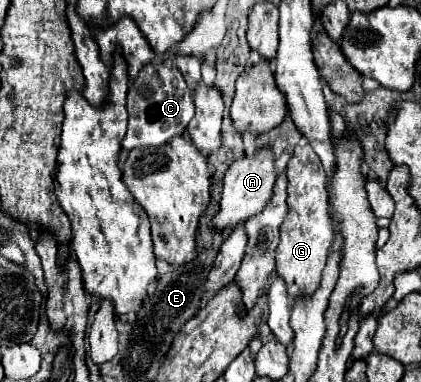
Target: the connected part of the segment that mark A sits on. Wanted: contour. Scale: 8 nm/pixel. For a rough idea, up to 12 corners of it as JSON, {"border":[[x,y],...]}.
{"border":[[269,148],[233,162],[223,178],[219,234],[259,214],[273,196]]}

